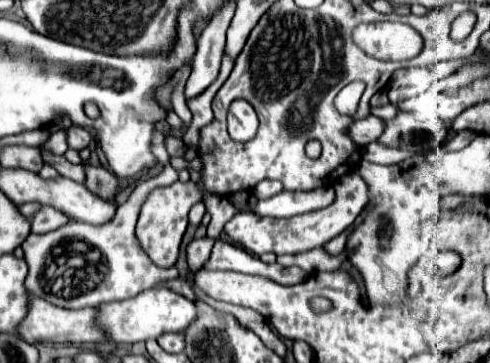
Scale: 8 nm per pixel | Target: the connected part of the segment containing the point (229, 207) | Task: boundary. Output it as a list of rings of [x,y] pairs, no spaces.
[[[205,194],[205,206],[207,212],[211,214],[211,224],[207,228],[207,236],[211,238],[217,238],[223,232],[223,226],[239,212],[237,208],[233,208],[233,204],[229,204],[225,196],[215,194]]]

